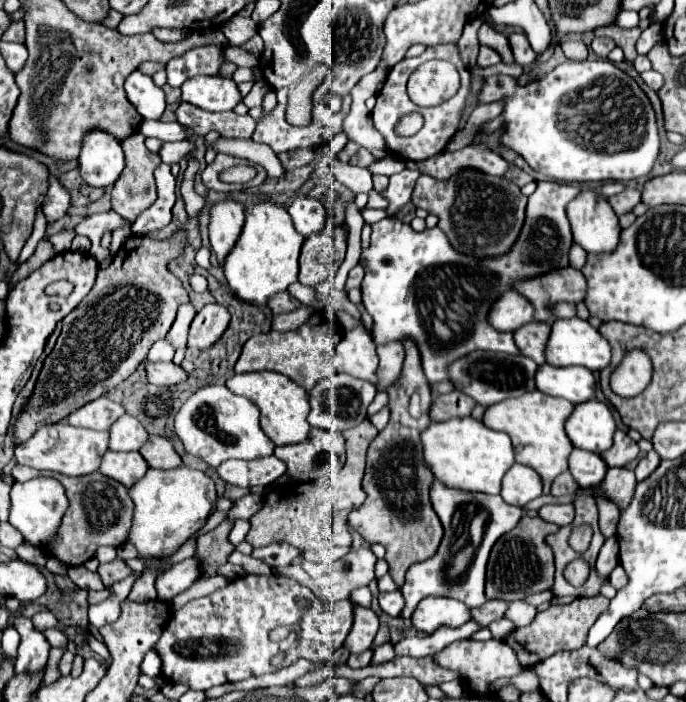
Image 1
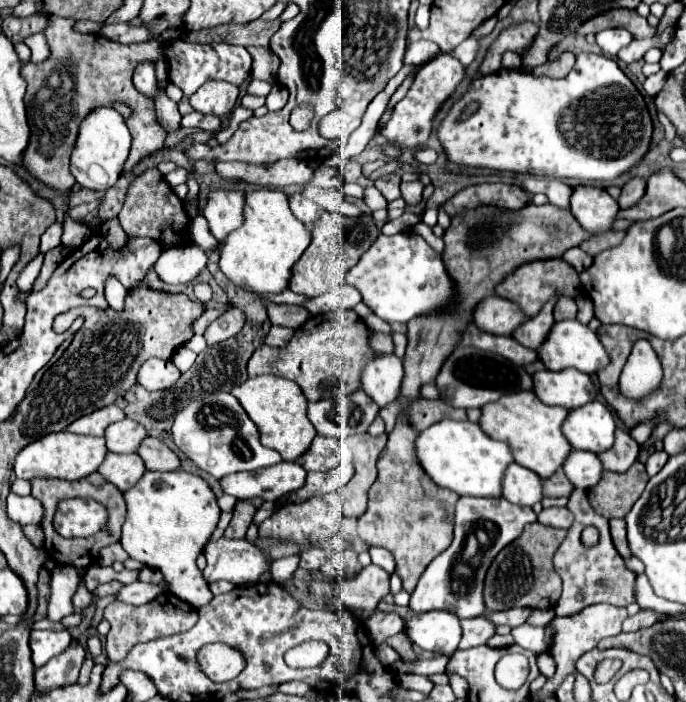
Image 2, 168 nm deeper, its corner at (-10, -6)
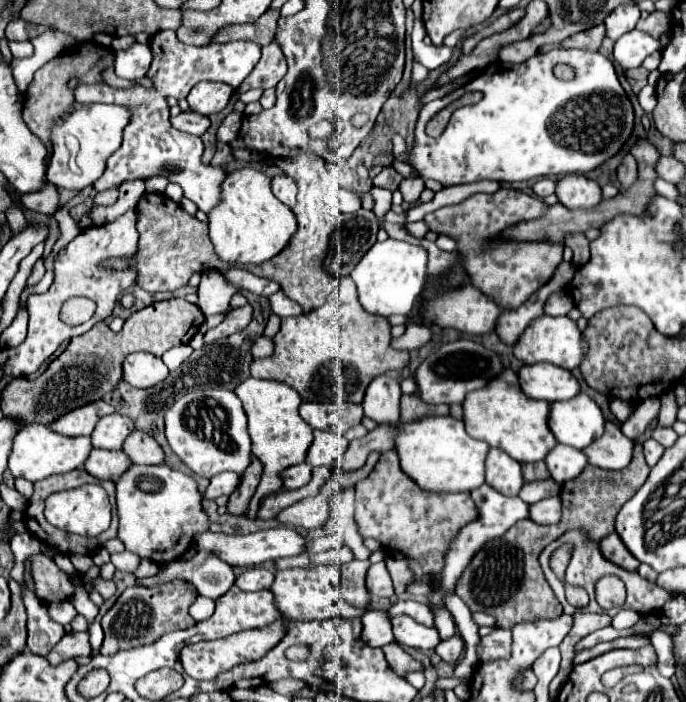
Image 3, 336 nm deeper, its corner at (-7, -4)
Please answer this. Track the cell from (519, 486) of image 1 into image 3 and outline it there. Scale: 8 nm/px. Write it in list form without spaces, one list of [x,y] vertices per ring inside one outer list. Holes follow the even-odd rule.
[[[489,448],[485,460],[485,482],[505,496],[517,496],[523,486],[521,464],[497,448]]]

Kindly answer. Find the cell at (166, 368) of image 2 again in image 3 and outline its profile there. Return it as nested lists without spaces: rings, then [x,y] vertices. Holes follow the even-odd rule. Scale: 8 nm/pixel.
[[[133,352],[123,360],[123,380],[135,388],[151,388],[169,374],[161,358],[147,352]]]

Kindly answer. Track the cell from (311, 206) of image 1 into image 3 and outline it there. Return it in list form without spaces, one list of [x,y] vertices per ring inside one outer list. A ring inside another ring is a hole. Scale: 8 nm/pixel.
[[[285,174],[275,176],[273,178],[273,194],[281,202],[285,202],[289,208],[293,208],[295,202],[297,202],[295,200],[297,198],[297,184],[295,184],[295,180],[291,176],[285,176]]]

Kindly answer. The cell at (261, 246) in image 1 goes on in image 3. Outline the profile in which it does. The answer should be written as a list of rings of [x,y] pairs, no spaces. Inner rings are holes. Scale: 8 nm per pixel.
[[[255,168],[227,172],[221,182],[221,204],[209,216],[209,238],[223,262],[263,262],[285,248],[297,230],[295,214],[271,192],[271,178]]]

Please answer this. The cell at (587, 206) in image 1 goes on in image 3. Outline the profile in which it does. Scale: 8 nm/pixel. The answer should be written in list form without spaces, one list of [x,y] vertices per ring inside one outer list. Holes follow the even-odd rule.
[[[563,176],[561,180],[557,180],[557,188],[555,194],[559,198],[559,202],[567,208],[595,208],[601,202],[601,188],[595,180],[587,178],[587,176]]]

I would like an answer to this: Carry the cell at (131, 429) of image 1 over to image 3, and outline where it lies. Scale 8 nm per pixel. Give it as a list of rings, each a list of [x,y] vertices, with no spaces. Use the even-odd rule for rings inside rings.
[[[113,412],[109,416],[103,416],[93,434],[91,434],[91,444],[93,448],[105,448],[105,450],[121,450],[125,438],[135,430],[133,420],[127,416]]]

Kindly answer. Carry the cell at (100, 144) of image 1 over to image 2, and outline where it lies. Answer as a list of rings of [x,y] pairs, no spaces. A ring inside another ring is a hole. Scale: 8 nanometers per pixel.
[[[114,108],[92,110],[80,126],[76,150],[72,152],[72,174],[74,174],[76,182],[88,190],[104,192],[104,190],[112,188],[122,174],[124,162],[130,152],[130,142],[132,142],[132,136],[130,136],[120,112],[116,112]]]

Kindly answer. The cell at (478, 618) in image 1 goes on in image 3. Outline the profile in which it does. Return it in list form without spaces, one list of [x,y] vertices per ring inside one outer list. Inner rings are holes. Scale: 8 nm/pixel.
[[[453,636],[453,638],[445,640],[445,642],[441,642],[441,644],[435,648],[435,652],[441,656],[443,662],[455,664],[455,662],[461,658],[461,652],[463,652],[463,640],[461,640],[459,636]]]

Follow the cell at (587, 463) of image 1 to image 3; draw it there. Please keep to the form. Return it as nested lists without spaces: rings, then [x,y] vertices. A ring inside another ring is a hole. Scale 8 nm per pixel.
[[[557,444],[549,456],[545,456],[545,464],[549,468],[549,474],[555,482],[563,484],[565,480],[575,478],[585,466],[587,466],[587,458],[581,450],[571,448],[571,446],[563,446]]]

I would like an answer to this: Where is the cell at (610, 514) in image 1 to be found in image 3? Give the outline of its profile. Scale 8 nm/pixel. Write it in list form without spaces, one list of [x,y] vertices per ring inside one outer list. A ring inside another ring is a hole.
[[[615,532],[609,534],[607,538],[603,538],[601,544],[599,544],[599,548],[601,548],[601,554],[605,558],[609,558],[609,562],[613,562],[619,568],[625,568],[629,572],[637,572],[639,560],[625,548],[625,544],[621,542],[621,538]]]

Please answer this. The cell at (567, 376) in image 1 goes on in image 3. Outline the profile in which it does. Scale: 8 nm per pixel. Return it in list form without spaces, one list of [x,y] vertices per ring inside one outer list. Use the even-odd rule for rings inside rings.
[[[537,362],[531,366],[521,366],[517,376],[525,396],[535,400],[557,402],[569,400],[579,394],[579,382],[575,380],[575,376],[555,364]]]

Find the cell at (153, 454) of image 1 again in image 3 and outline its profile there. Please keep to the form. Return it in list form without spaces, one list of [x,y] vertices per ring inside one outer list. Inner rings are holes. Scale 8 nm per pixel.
[[[133,430],[125,438],[123,452],[131,458],[133,464],[161,464],[163,462],[163,450],[155,442],[153,436]]]

